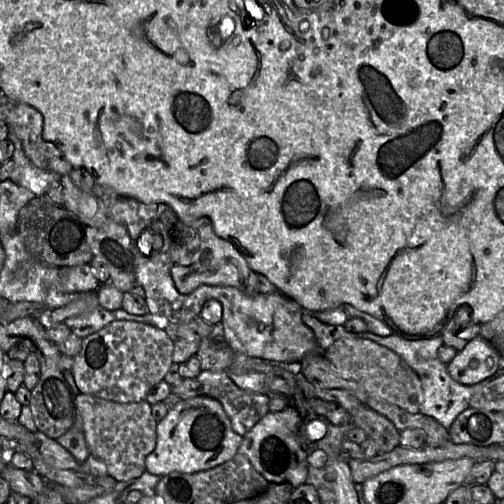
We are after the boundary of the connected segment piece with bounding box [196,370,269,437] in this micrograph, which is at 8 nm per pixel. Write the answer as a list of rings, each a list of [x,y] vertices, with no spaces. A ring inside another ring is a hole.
[[[202,370],[196,379],[202,386],[203,395],[222,405],[232,429],[241,437],[269,412],[266,394],[237,387],[226,371]]]

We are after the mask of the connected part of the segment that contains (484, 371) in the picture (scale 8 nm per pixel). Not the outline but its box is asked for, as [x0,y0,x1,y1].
[447,335,499,385]

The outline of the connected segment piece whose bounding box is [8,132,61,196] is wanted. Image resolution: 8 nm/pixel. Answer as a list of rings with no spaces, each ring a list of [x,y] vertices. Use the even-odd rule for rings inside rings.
[[[9,132],[8,139],[14,145],[12,156],[14,169],[10,180],[30,190],[36,196],[46,194],[54,182],[60,182],[61,176],[59,174],[39,169],[30,162],[24,153],[21,141],[15,134]]]

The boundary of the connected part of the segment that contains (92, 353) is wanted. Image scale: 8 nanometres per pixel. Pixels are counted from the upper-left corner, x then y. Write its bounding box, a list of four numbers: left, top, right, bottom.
[72,320,174,403]

